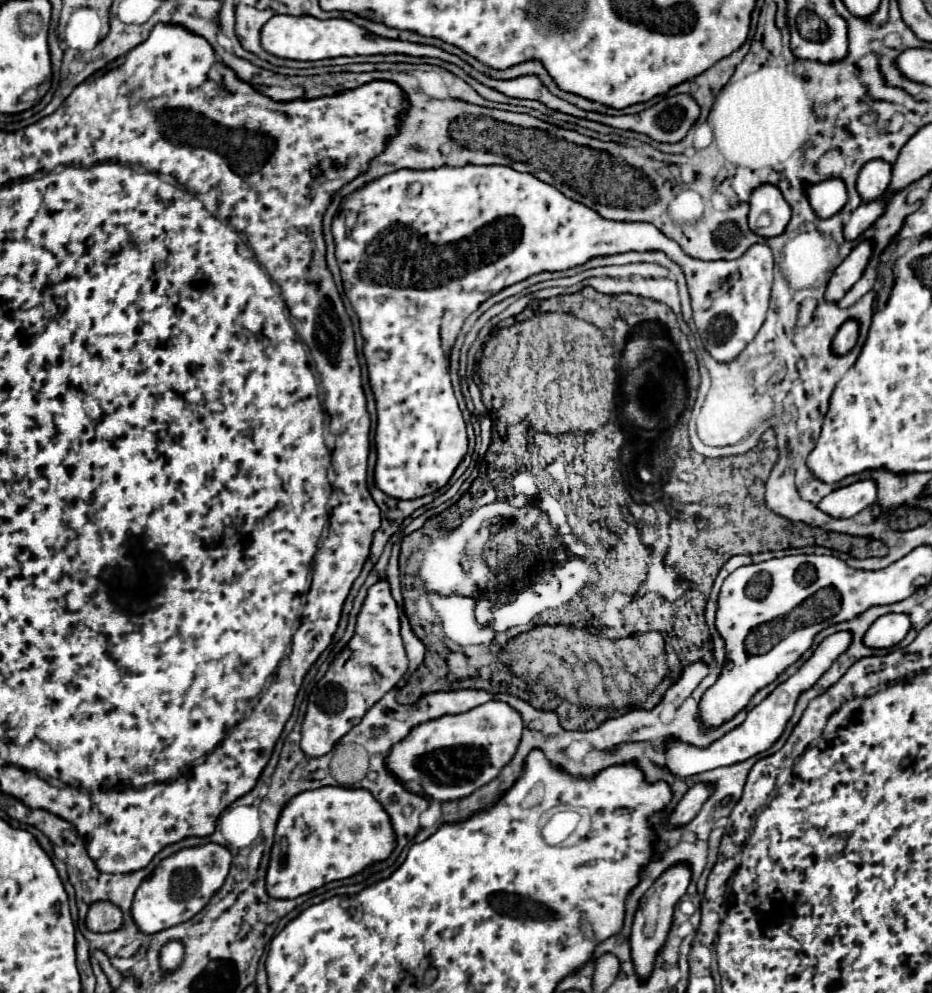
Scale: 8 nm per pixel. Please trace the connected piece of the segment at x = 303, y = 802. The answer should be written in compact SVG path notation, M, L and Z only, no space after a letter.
M344 786L306 790L290 798L278 818L266 872L266 892L270 898L298 898L332 880L354 876L372 862L386 860L394 844L390 818L368 790Z

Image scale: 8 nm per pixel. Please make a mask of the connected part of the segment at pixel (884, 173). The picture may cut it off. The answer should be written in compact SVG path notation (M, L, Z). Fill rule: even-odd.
M870 160L862 166L858 174L856 190L862 196L862 200L870 202L886 192L890 180L892 180L892 166L882 160Z

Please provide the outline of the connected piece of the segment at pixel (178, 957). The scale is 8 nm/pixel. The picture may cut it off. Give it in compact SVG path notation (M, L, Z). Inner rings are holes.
M170 940L160 948L160 968L162 974L172 974L174 970L178 970L178 966L184 960L184 944L178 940Z

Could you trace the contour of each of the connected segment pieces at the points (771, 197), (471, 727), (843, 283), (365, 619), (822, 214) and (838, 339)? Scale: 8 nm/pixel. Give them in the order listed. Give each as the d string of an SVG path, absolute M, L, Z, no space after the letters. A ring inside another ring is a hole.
M764 184L760 188L756 188L752 192L752 198L750 198L750 214L748 214L748 220L750 220L750 228L758 234L758 236L764 236L764 238L772 238L772 236L778 236L784 232L786 224L790 222L790 206L788 202L782 198L780 190L772 184ZM760 214L768 214L770 216L770 226L766 228L758 228L756 226L756 220Z
M486 702L462 714L444 714L422 726L414 726L410 734L390 748L386 770L404 786L418 784L420 792L438 802L458 800L476 788L492 782L502 766L506 766L522 738L524 722L520 714L506 702Z
M868 240L860 242L848 256L846 260L834 270L830 282L828 282L828 288L826 288L826 294L824 298L828 302L838 302L844 298L844 294L860 280L866 264L868 264L868 258L870 258L870 252L872 252L872 244Z
M378 580L370 586L362 610L356 618L354 636L346 648L332 660L324 678L318 680L308 698L308 710L302 722L300 746L306 756L324 756L334 744L376 704L390 688L398 684L408 668L408 658L400 638L400 610L390 594L390 582Z
M838 178L818 182L808 190L808 202L818 218L830 218L838 214L846 200L848 200L846 186Z
M846 320L832 340L832 352L836 356L842 356L854 348L856 340L858 340L858 324L856 320Z

